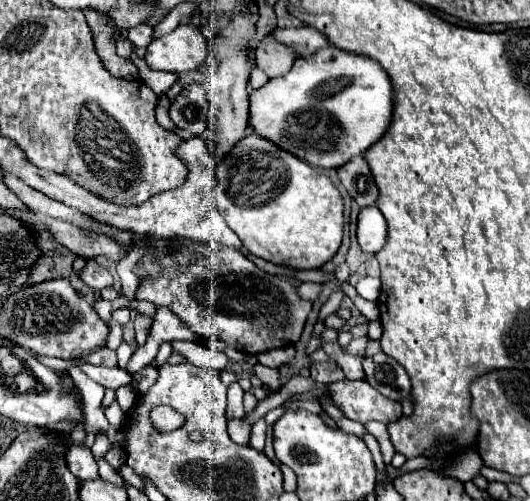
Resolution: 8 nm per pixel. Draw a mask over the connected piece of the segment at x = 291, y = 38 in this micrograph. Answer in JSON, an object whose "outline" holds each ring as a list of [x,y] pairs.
{"outline":[[[303,26],[303,28],[275,28],[269,32],[269,36],[279,42],[289,46],[297,58],[315,54],[317,48],[327,46],[327,38],[323,34],[317,34],[317,30]]]}

